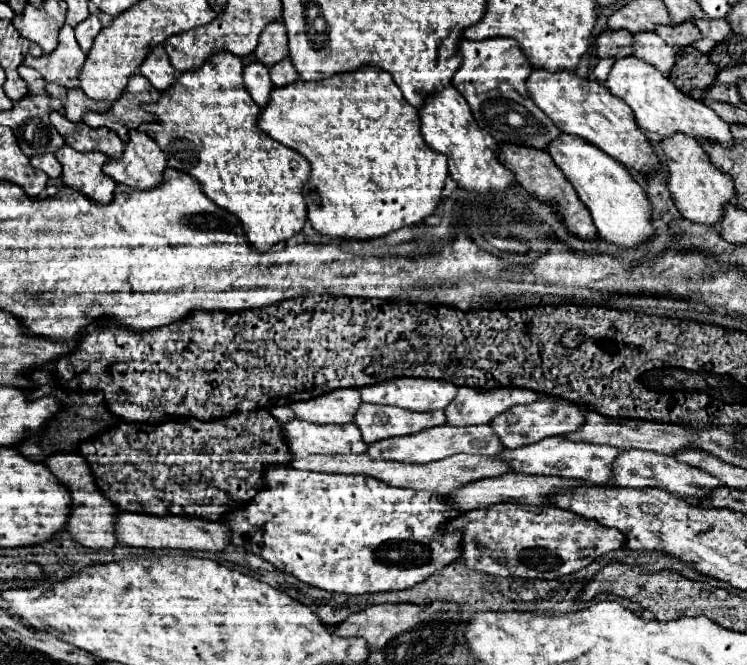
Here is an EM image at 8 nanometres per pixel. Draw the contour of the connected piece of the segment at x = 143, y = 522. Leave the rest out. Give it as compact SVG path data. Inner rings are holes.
M120 513L116 515L118 541L130 547L146 549L182 549L182 551L212 551L222 553L230 545L230 529L222 523L208 523L204 519L188 519L178 515L142 515L142 513Z

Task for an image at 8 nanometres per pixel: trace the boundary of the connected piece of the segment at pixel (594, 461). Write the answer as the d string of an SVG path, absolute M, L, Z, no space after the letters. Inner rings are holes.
M564 437L542 439L540 443L532 443L532 447L520 447L516 451L506 451L500 457L512 459L512 467L516 473L532 473L532 475L558 475L558 477L574 477L586 479L592 483L606 483L612 479L612 463L624 449L610 445L590 445L590 443L574 443Z

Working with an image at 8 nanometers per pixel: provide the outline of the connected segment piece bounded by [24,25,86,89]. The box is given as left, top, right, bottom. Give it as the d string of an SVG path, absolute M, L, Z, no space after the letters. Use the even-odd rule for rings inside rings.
M64 25L60 29L60 43L58 47L42 57L32 57L26 55L24 65L38 69L46 81L50 83L58 83L66 89L74 89L78 87L78 75L84 67L86 55L80 51L76 37L74 37L74 29Z

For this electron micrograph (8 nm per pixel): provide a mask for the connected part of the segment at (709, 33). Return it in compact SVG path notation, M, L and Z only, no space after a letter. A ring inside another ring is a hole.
M702 19L702 21L696 21L696 27L700 29L700 33L716 43L722 43L730 33L730 25L726 19Z

